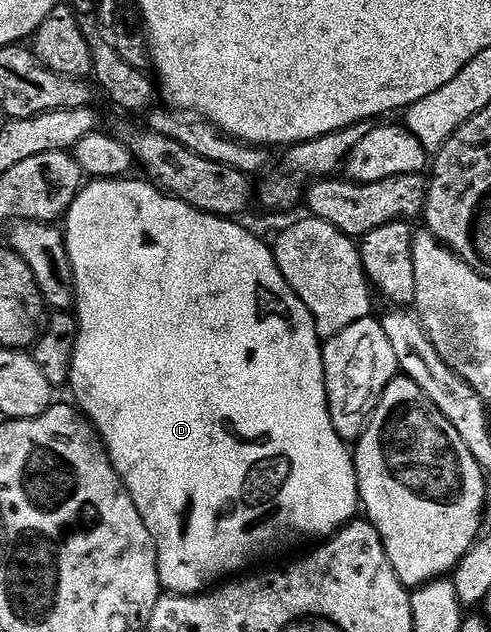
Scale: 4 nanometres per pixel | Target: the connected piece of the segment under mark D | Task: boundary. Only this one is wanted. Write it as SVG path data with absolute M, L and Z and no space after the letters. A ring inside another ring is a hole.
M94 180L83 185L64 219L64 241L74 273L74 306L78 320L78 339L68 386L74 389L73 401L77 409L97 430L114 471L121 476L148 532L152 532L152 540L158 549L159 583L165 589L167 586L171 595L198 596L207 588L234 576L229 574L264 557L266 546L289 534L329 540L339 530L351 525L356 518L354 513L360 510L358 473L353 453L332 424L326 399L322 346L314 317L298 299L298 293L284 280L273 249L244 227L237 226L237 221L200 212L179 198L163 194L149 181L130 181Z

